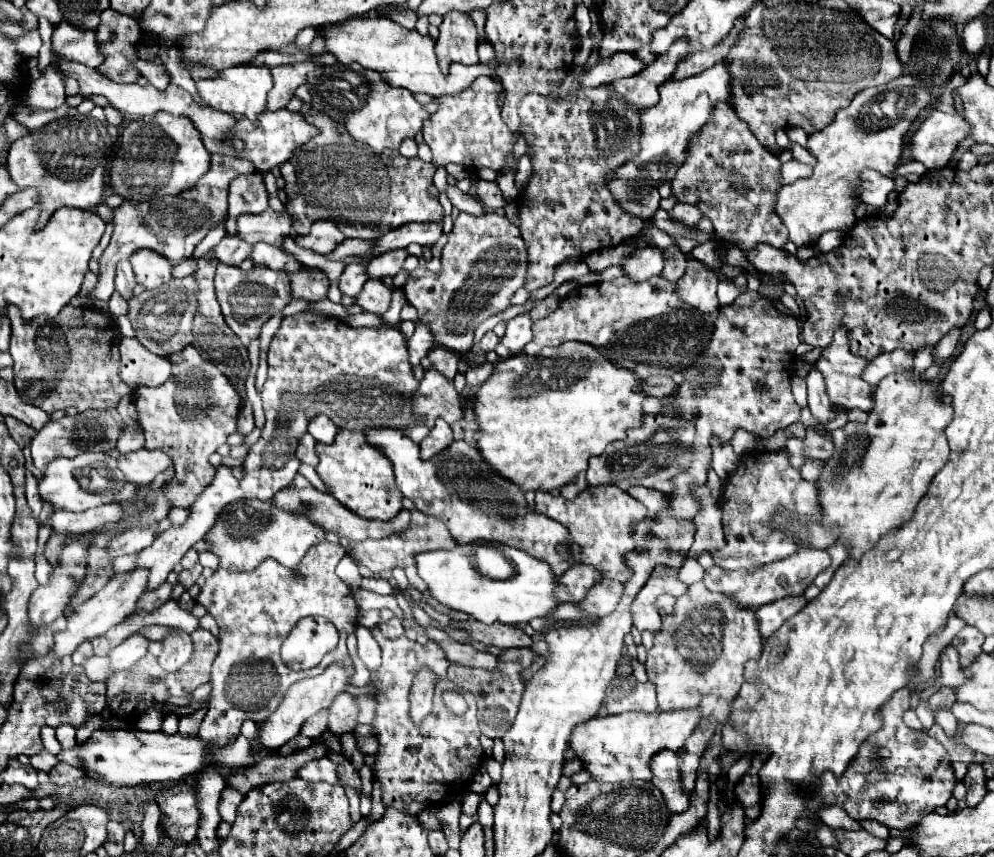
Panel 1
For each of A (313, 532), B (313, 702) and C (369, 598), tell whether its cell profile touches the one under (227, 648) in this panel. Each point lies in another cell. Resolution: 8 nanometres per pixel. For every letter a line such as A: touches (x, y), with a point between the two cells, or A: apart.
A: touches (261, 562)
B: touches (283, 698)
C: touches (356, 602)

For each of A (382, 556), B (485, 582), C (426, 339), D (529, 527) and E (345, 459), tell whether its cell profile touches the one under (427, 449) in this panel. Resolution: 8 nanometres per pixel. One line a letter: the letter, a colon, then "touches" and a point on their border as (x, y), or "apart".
A: apart
B: apart
C: apart
D: touches (434, 455)
E: apart

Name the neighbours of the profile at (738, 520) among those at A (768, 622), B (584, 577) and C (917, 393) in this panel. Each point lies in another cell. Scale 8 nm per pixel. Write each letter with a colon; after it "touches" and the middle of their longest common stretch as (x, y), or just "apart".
A: apart
B: apart
C: touches (821, 515)

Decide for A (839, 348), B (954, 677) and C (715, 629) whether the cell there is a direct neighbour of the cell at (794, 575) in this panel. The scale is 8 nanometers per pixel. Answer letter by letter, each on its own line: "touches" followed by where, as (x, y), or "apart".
A: apart
B: apart
C: touches (743, 604)

